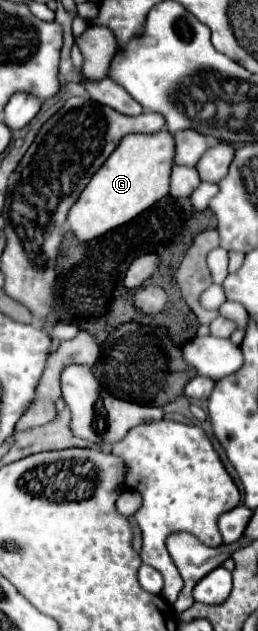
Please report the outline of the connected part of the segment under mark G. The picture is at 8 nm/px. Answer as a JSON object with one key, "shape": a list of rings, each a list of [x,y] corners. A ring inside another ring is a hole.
{"shape":[[[167,129],[151,135],[125,135],[117,151],[93,175],[79,201],[71,207],[67,225],[79,241],[91,241],[107,231],[135,219],[169,193],[169,175],[173,169],[175,143]]]}

